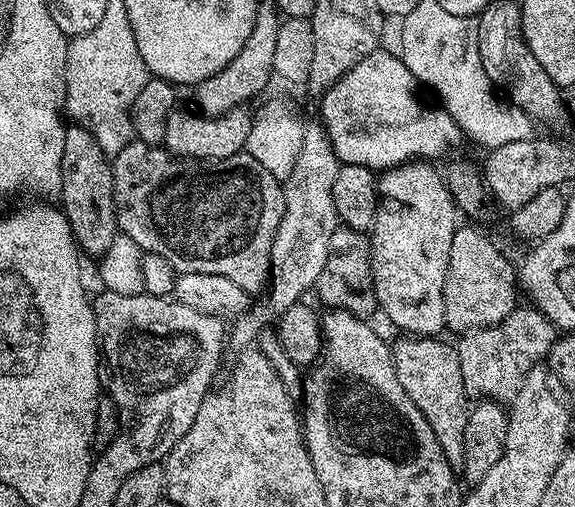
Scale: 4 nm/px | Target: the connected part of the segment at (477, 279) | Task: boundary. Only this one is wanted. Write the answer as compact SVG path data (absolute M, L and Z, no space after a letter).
M458 225L455 236L451 236L451 252L447 264L447 276L443 288L443 312L446 327L454 330L457 336L467 334L471 330L482 330L488 326L499 324L511 311L519 305L519 278L515 266L505 259L505 254L485 234L480 234L473 226Z

